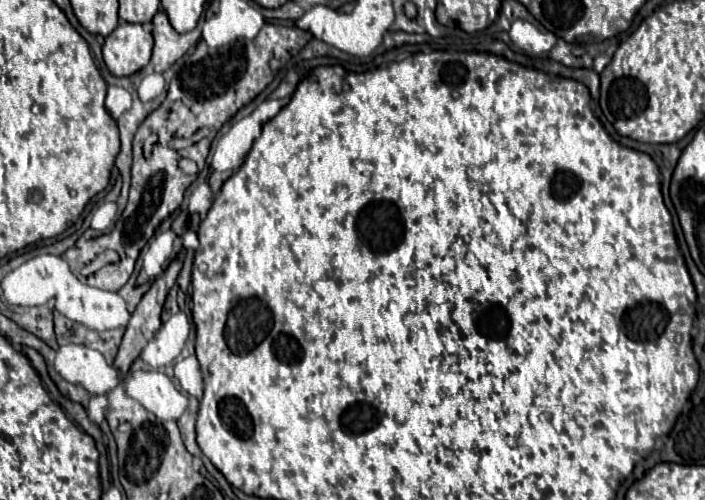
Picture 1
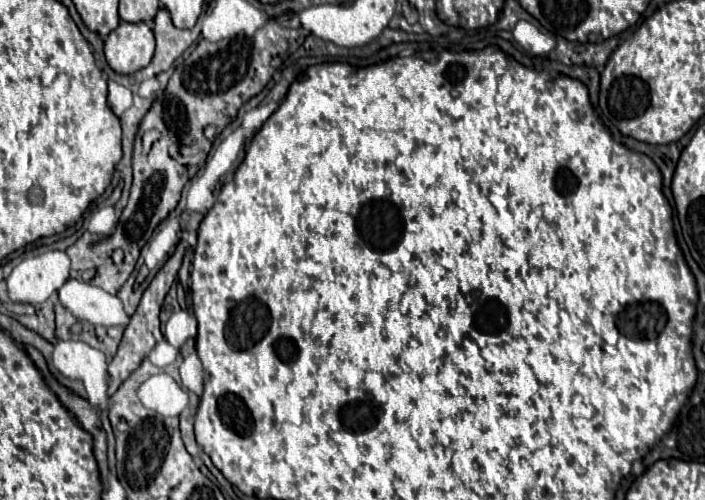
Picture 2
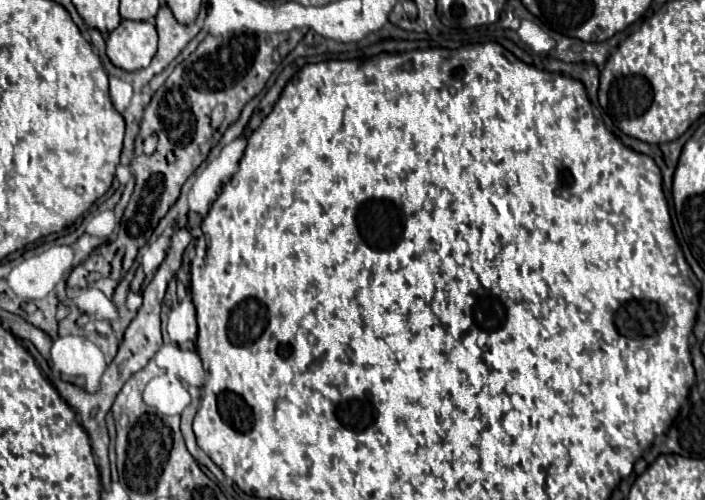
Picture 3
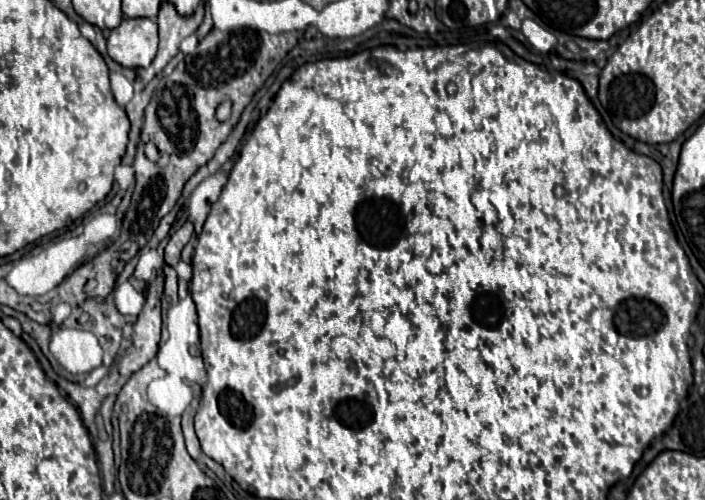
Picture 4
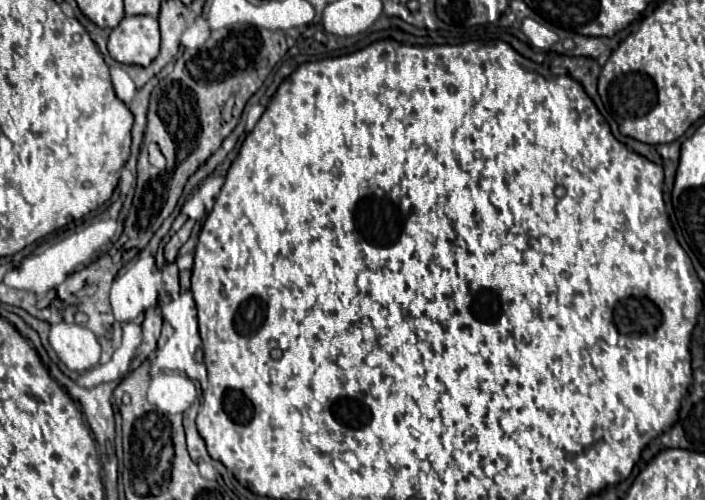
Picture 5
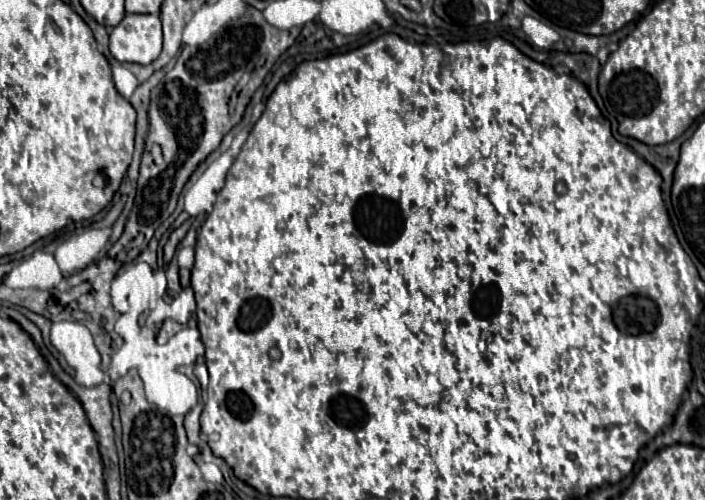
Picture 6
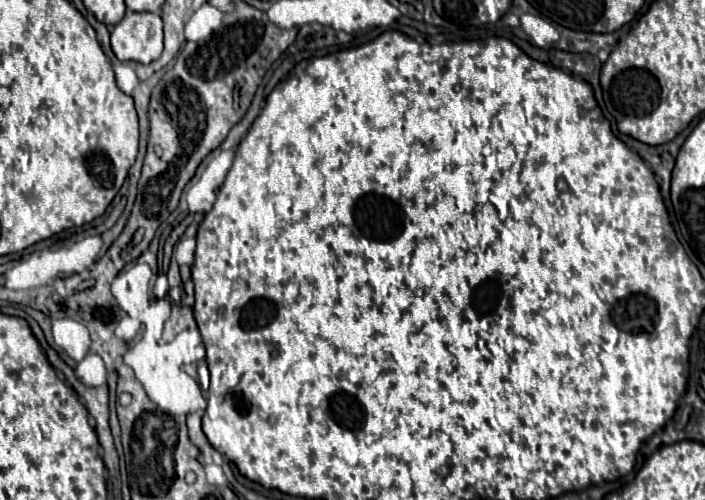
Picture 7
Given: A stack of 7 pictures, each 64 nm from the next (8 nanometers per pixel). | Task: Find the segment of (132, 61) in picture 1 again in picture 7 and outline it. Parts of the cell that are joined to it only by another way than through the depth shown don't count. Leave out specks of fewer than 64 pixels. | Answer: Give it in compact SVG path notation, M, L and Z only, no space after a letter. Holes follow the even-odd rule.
M128 10L126 16L114 26L112 34L112 50L118 60L150 64L154 62L164 50L164 32L162 32L162 18L152 12L132 12Z

